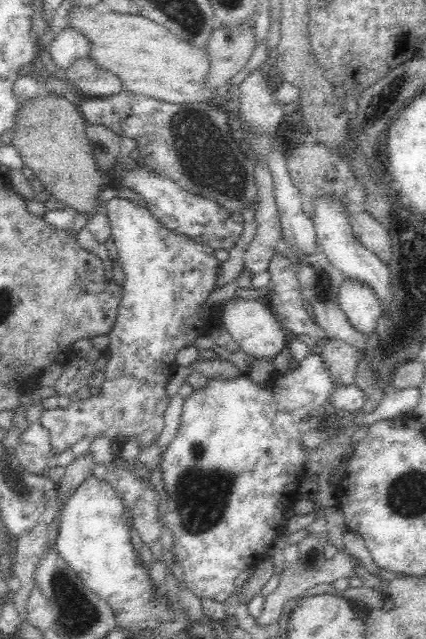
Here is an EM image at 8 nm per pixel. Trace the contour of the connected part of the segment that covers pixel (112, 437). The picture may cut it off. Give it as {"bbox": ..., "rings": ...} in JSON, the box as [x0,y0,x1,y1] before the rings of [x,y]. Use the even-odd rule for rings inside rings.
{"bbox":[40,197,220,456],"rings":[[[113,197],[105,203],[105,212],[111,226],[111,237],[117,247],[118,261],[125,274],[123,296],[116,323],[109,335],[109,345],[103,350],[107,364],[104,367],[105,381],[97,395],[89,399],[70,401],[69,407],[47,409],[41,414],[40,422],[49,430],[53,451],[58,456],[83,437],[94,440],[103,435],[120,448],[130,439],[137,439],[139,447],[145,449],[159,439],[165,425],[165,412],[170,397],[165,392],[169,377],[178,367],[175,356],[180,349],[193,346],[198,337],[210,332],[213,313],[202,311],[209,295],[216,291],[220,262],[215,250],[208,245],[195,243],[179,231],[163,227],[146,205],[129,199]]]}

